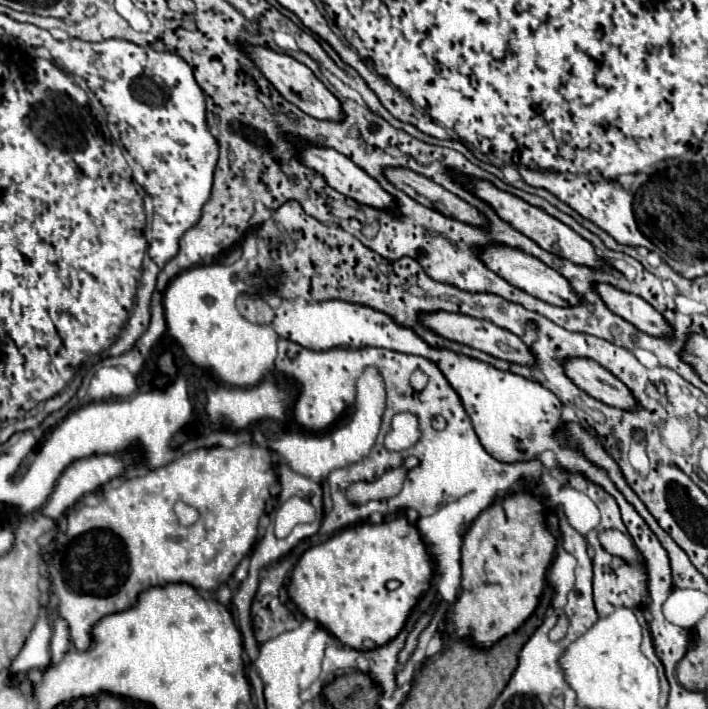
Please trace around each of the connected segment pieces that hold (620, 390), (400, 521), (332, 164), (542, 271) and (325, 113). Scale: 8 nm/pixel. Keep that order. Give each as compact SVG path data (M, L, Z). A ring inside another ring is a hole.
M588 358L566 360L566 374L572 378L574 384L578 384L578 388L582 388L596 400L602 400L608 406L622 408L628 412L638 408L638 400L634 400L630 388L626 388L614 374L604 370L594 360Z
M398 512L392 520L384 520L380 524L352 526L338 532L328 542L306 550L294 566L288 596L298 604L300 612L306 618L320 622L342 644L354 650L376 650L402 632L410 612L430 590L432 578L434 560L430 560L430 552L426 552L426 544L422 536L418 536L416 524L408 522L404 512ZM388 580L400 580L402 586L396 590L388 590Z
M308 146L302 150L300 154L302 162L310 168L314 168L318 174L322 174L326 178L326 182L340 194L356 200L358 204L370 204L370 208L390 208L390 212L394 212L394 196L390 196L390 192L386 192L372 176L368 176L362 168L358 168L350 158L342 156L340 152L334 152L332 148L316 148L316 146Z
M490 244L490 246L486 246L486 248L480 252L480 258L482 258L482 262L484 262L490 270L494 270L498 276L502 276L504 280L508 280L512 286L516 286L516 288L528 292L530 296L536 296L536 298L540 298L540 300L546 300L548 304L568 308L570 304L574 304L574 300L582 300L582 296L578 296L578 292L574 292L574 288L570 288L570 282L568 282L560 272L548 268L548 266L542 264L538 258L534 258L534 256L522 252L522 250Z
M244 46L244 52L254 60L254 64L262 70L262 74L270 80L270 84L292 104L296 104L302 112L316 120L342 120L342 104L338 104L338 98L298 60L294 60L288 54L274 52L270 48L260 46Z

